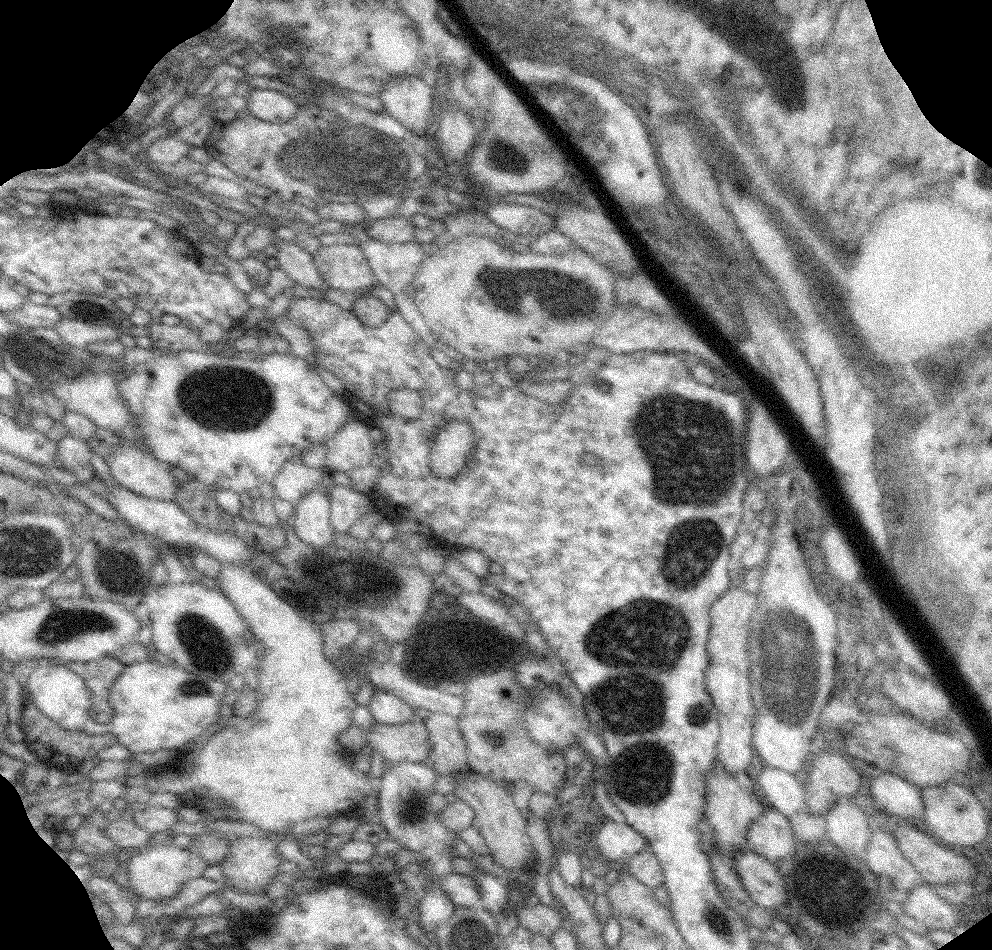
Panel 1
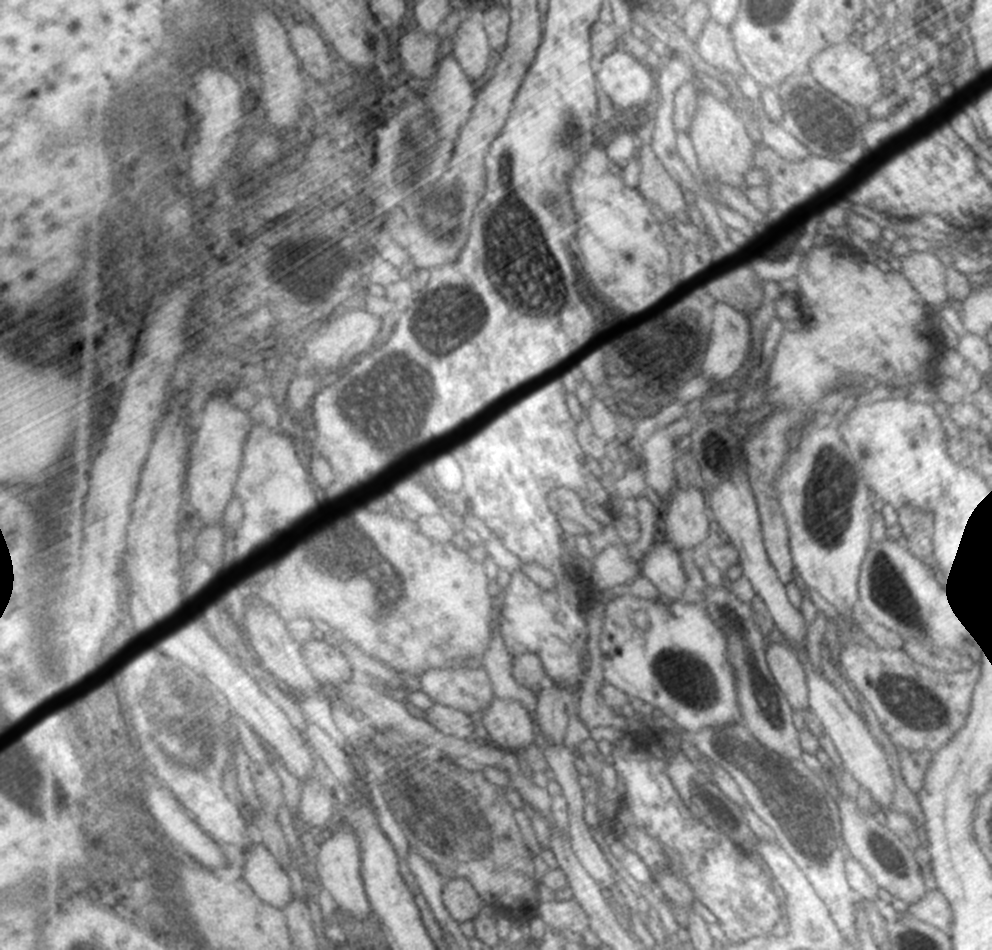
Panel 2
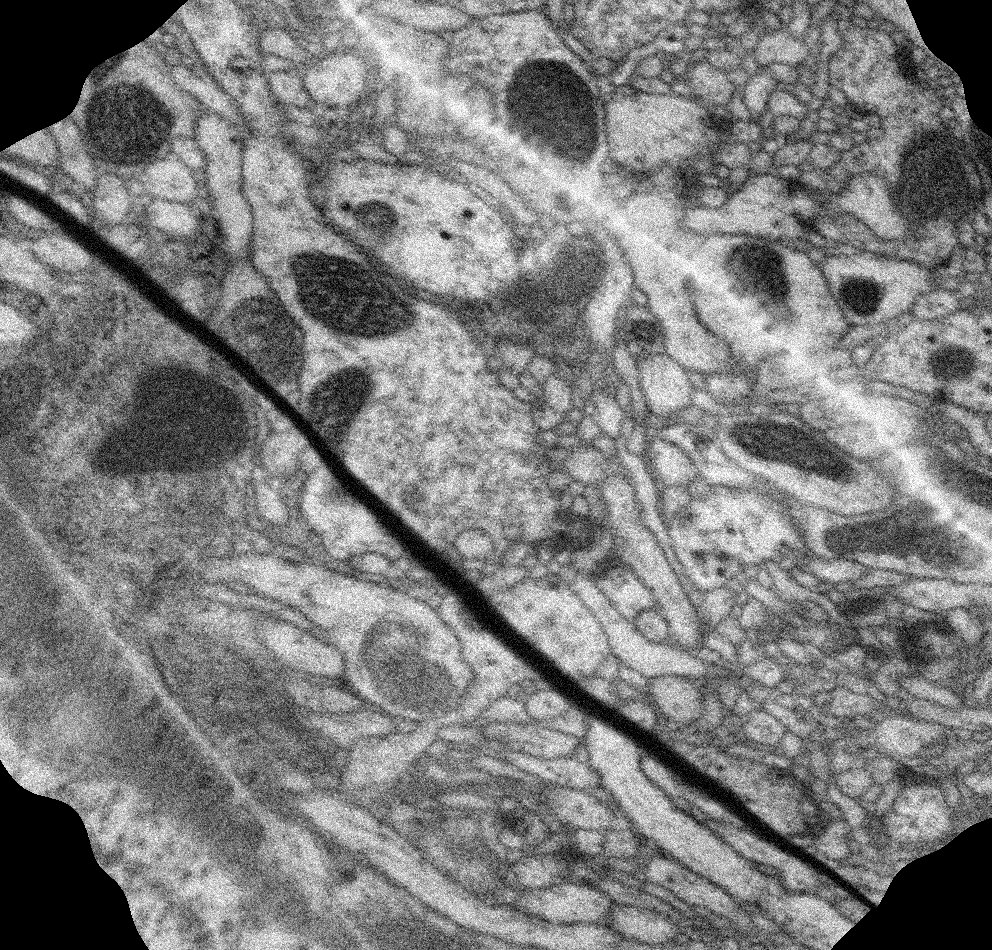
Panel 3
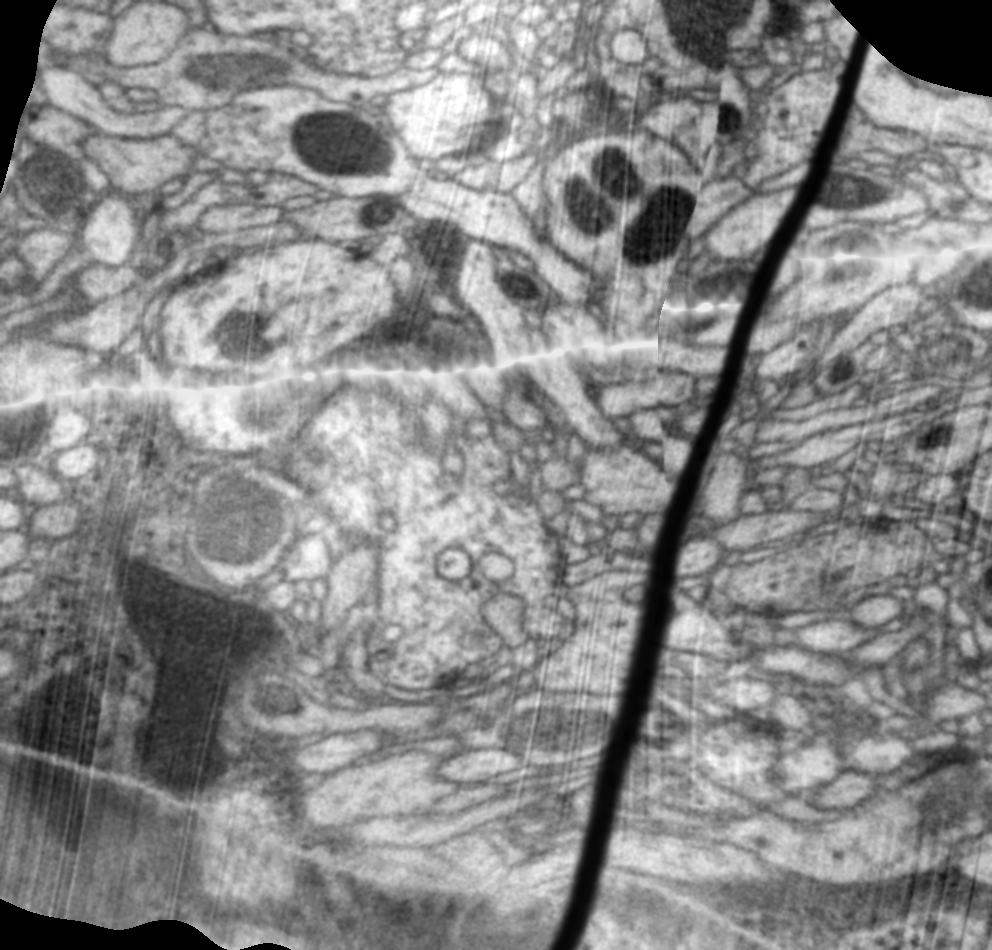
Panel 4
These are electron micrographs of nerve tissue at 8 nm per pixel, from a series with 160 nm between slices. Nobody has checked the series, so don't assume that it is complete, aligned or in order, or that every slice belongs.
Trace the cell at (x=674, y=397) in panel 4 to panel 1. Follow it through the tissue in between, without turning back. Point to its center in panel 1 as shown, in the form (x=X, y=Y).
(x=293, y=481)

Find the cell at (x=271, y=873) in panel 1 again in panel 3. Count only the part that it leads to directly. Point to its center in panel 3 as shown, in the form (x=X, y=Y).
(x=712, y=83)

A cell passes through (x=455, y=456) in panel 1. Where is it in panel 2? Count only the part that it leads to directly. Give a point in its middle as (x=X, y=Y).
(x=569, y=504)

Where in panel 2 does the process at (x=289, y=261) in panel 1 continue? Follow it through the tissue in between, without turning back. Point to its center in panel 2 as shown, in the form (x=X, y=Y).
(x=553, y=715)

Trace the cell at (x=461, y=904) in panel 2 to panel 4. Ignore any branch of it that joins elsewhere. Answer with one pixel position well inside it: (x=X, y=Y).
(x=874, y=611)

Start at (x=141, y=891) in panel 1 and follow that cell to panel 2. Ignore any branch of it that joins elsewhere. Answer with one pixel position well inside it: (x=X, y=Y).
(x=989, y=305)

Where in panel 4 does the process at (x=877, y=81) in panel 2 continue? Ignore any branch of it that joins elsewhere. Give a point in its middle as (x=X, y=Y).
(x=143, y=35)

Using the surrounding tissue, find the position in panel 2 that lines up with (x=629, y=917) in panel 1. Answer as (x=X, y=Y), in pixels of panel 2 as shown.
(x=646, y=8)

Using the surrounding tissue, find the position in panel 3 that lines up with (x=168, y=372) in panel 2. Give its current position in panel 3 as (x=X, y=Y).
(x=167, y=578)

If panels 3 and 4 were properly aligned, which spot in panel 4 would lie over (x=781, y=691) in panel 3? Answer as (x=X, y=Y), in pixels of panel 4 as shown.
(x=830, y=462)

